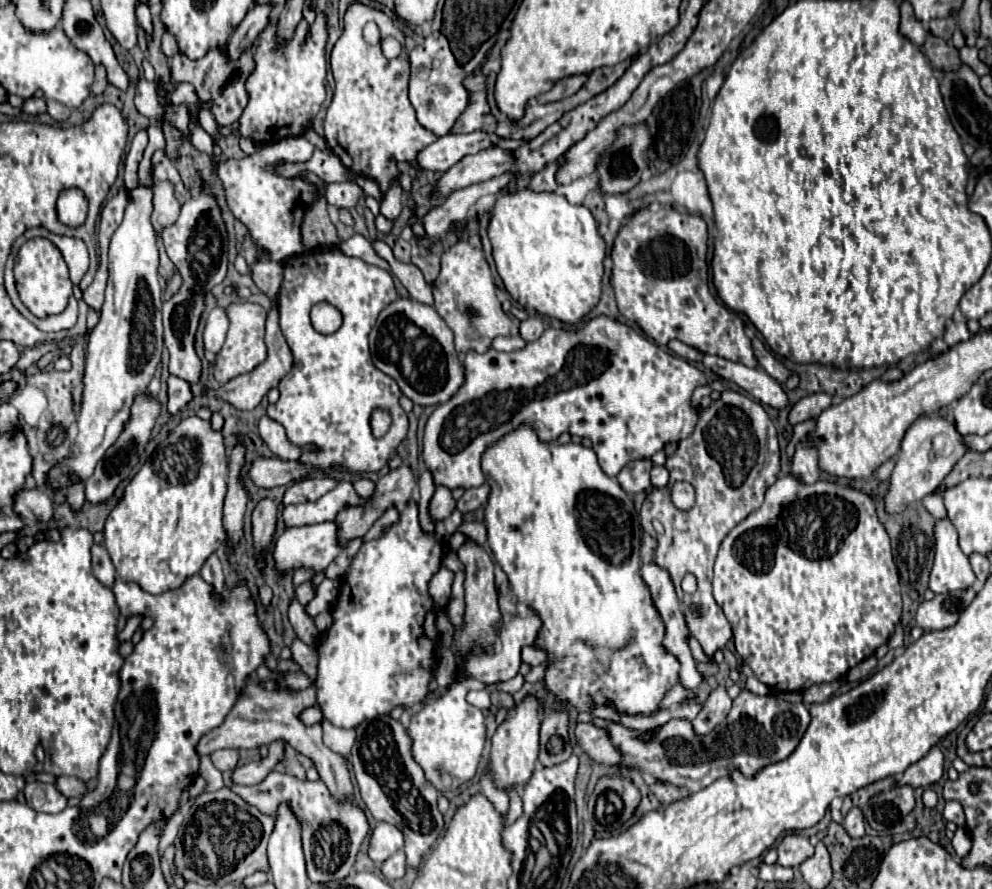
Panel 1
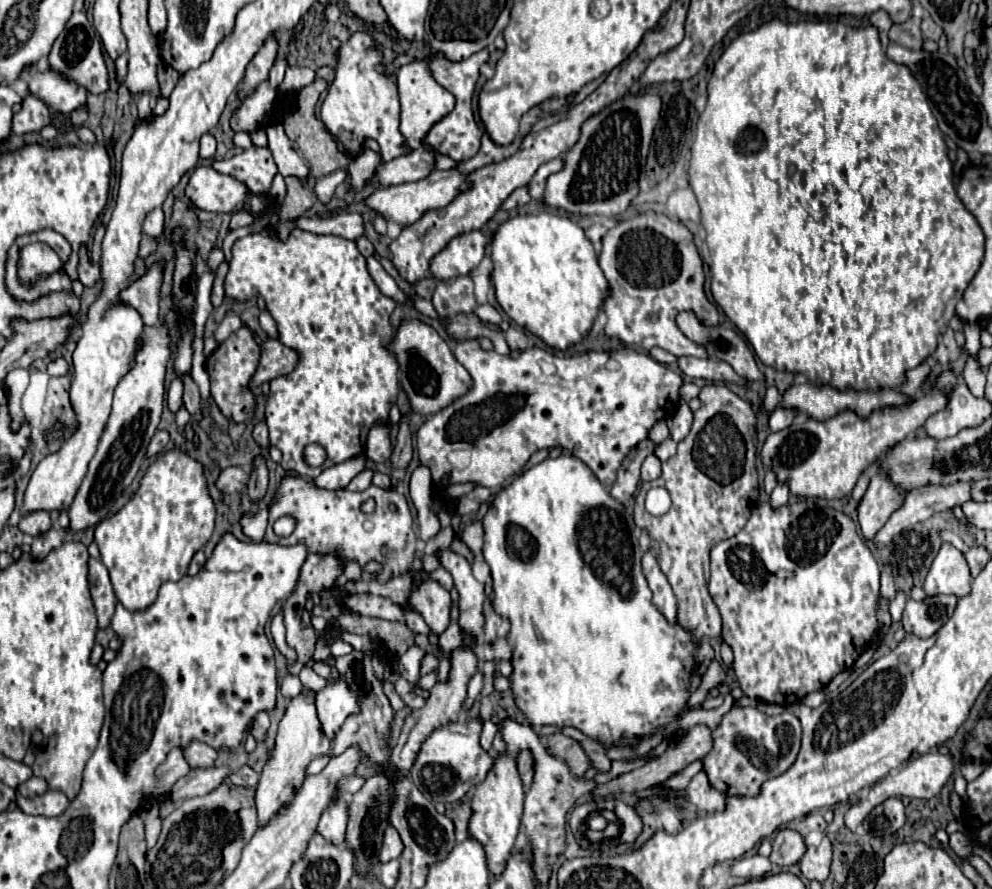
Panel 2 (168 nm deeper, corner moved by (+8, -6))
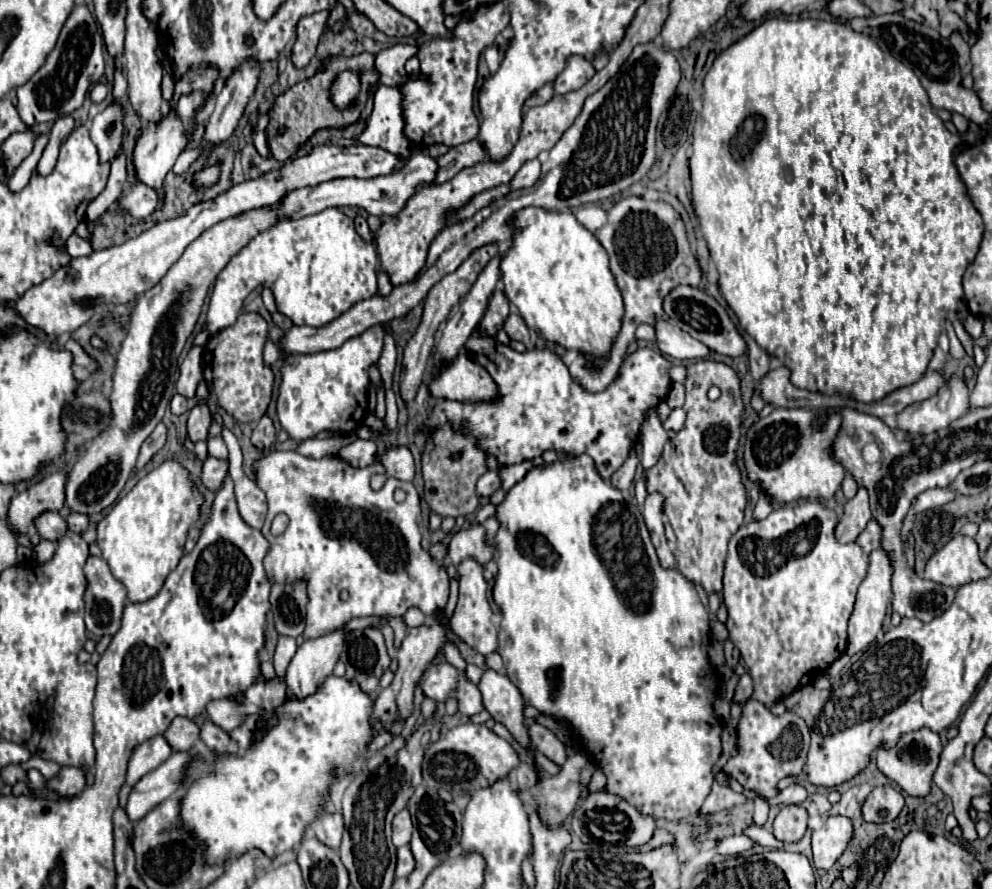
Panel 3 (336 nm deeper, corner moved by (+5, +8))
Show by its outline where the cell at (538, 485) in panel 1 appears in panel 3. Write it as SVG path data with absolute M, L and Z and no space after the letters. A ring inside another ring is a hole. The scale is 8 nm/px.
M590 456L562 458L554 464L546 464L544 468L532 468L522 482L508 490L506 500L498 504L496 516L500 520L500 530L494 538L494 546L500 570L492 594L494 602L502 612L502 622L498 630L498 654L504 660L508 678L518 686L524 704L530 704L538 712L556 720L566 720L578 734L584 752L588 754L592 764L602 768L606 776L606 790L634 804L642 816L652 816L656 820L682 820L688 816L696 816L714 782L714 764L722 754L720 734L724 724L720 724L718 716L714 714L714 700L718 696L718 676L708 660L710 618L694 584L684 578L676 566L660 566L642 512L638 508L630 508L622 492L600 478ZM630 652L636 652L638 658L626 658Z

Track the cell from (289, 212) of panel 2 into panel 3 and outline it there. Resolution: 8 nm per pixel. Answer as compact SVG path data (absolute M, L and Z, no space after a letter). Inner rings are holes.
M358 54L358 56L352 56L352 58L332 58L328 64L326 64L326 70L324 72L318 72L316 76L304 80L304 82L298 82L296 86L288 88L284 94L280 94L276 100L274 100L274 106L272 106L272 116L270 116L270 122L268 122L268 128L266 128L266 136L268 136L268 144L270 144L270 150L272 150L272 156L278 160L278 162L284 162L288 160L296 148L306 140L310 138L318 128L342 128L342 126L348 126L352 122L356 122L360 118L360 112L366 104L366 96L368 96L368 90L374 82L378 82L380 74L378 70L374 68L374 54ZM344 70L352 70L352 72L358 72L360 74L360 94L356 98L356 102L352 102L352 106L346 106L344 110L336 110L336 106L332 106L332 100L330 100L330 88L332 88L332 82L336 80L336 76ZM296 100L302 100L304 102L304 110L298 112L296 110ZM284 128L284 132L280 134L278 130Z

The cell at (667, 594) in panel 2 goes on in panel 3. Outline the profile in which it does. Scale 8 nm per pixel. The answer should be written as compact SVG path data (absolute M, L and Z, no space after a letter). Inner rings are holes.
M660 492L648 494L646 502L644 502L644 508L642 508L642 514L644 514L646 526L652 534L652 542L656 546L660 564L664 568L674 566L674 554L670 552L666 536L664 536L664 496Z

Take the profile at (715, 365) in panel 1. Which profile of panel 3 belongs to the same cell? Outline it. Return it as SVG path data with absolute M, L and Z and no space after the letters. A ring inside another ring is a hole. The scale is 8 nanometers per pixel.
M662 318L654 322L654 330L656 330L656 346L664 356L676 360L698 360L710 354L710 350L702 342L694 340L690 334L684 334L678 326L672 326Z

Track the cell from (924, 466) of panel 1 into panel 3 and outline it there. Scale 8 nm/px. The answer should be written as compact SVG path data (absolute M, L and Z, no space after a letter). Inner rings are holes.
M864 488L858 490L858 494L844 504L842 514L838 516L836 522L836 540L840 544L854 542L858 534L864 530L864 526L870 522L870 504L868 504L868 494Z

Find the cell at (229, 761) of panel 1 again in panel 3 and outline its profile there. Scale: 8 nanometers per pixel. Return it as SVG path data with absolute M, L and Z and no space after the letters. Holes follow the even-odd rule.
M174 718L168 730L162 734L174 752L188 752L198 740L198 724L190 718Z

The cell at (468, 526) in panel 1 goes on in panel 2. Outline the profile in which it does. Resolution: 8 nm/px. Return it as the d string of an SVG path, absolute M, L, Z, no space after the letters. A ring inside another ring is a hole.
M471 522L463 528L461 532L461 540L469 546L469 550L473 554L481 554L481 546L483 546L483 528L481 522Z

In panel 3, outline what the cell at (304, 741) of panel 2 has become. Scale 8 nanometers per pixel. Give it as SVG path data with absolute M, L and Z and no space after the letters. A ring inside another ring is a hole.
M336 628L324 636L304 640L298 646L286 670L288 696L306 698L316 692L324 678L332 674L346 636L346 628Z

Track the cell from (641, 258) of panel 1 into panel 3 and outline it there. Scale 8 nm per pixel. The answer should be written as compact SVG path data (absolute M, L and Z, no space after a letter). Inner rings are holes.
M628 196L616 202L614 208L608 212L608 222L596 232L596 238L608 252L610 270L616 278L618 290L622 292L626 312L622 320L622 330L612 346L612 352L608 360L598 364L598 368L592 368L592 370L586 368L586 358L578 352L570 352L570 350L562 352L568 372L588 392L600 392L608 388L608 382L612 382L612 378L616 376L626 356L626 348L634 340L634 332L640 324L654 324L656 318L666 318L662 310L662 298L674 286L688 284L688 286L702 288L700 284L702 272L696 264L696 258L690 252L684 222L676 214L676 210L666 202L648 202L638 196Z

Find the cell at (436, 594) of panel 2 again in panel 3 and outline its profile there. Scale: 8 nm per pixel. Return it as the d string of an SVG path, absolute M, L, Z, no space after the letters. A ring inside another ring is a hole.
M270 450L264 456L260 456L258 460L254 460L252 470L256 474L256 484L264 490L266 500L268 500L268 516L266 516L266 522L264 522L264 528L262 528L264 538L268 538L268 542L270 542L270 550L268 550L268 554L264 558L266 578L270 582L274 582L274 584L288 584L288 582L298 582L298 580L306 582L306 588L308 588L308 606L306 606L308 614L306 614L306 628L304 628L304 636L306 638L316 638L320 634L328 634L328 630L336 630L342 624L350 622L352 618L360 618L360 616L370 616L370 614L378 614L378 616L402 616L410 606L418 606L426 616L432 616L438 608L446 606L446 602L448 602L448 574L420 546L420 540L422 540L422 532L420 532L420 528L422 528L420 498L418 498L418 492L416 492L412 482L402 482L398 478L388 478L386 484L380 490L372 490L370 488L370 478L374 474L384 474L384 466L382 464L374 462L374 464L370 464L366 468L354 468L346 460L342 460L340 456L324 456L324 458L316 460L316 458L302 456L302 454L294 452L294 450L292 452ZM396 488L402 488L406 492L406 500L400 502L400 504L394 500L394 490ZM276 514L286 514L288 516L288 528L280 536L272 536L270 534L270 524L272 524Z

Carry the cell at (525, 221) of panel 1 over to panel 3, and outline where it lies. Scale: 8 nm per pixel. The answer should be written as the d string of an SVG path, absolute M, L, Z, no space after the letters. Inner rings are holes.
M524 208L516 214L514 224L520 234L514 236L500 264L510 304L520 310L530 330L536 330L548 342L584 354L588 366L608 358L608 350L620 332L624 304L602 244L570 212Z

